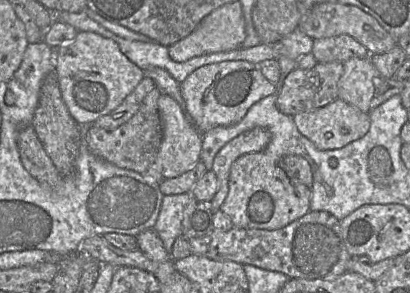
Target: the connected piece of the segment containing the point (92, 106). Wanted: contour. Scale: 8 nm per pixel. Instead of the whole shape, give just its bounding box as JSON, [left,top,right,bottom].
[54,32,145,126]

